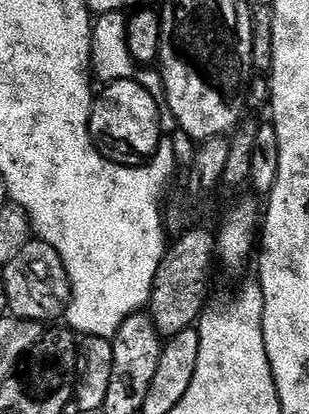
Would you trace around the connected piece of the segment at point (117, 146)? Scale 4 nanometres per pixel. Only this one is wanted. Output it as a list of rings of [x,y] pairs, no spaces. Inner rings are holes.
[[[137,79],[107,83],[97,93],[94,108],[90,111],[90,136],[109,160],[117,164],[137,164],[154,155],[159,140],[163,139],[163,121],[156,102]]]

